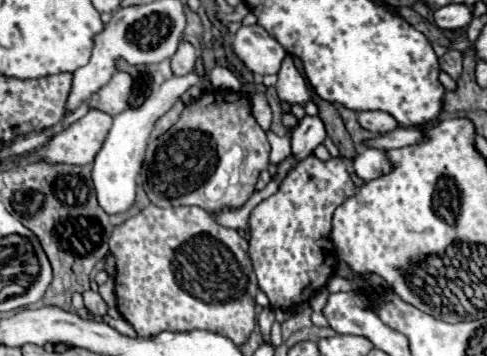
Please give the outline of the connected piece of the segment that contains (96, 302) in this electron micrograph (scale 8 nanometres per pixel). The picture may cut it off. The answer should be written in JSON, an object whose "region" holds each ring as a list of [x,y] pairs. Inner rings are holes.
{"region":[[[93,290],[83,292],[83,302],[85,302],[85,308],[87,308],[87,310],[91,310],[93,314],[103,316],[103,314],[107,312],[107,304],[105,304],[105,302],[103,302],[103,298],[101,298],[97,292],[93,292]]]}

